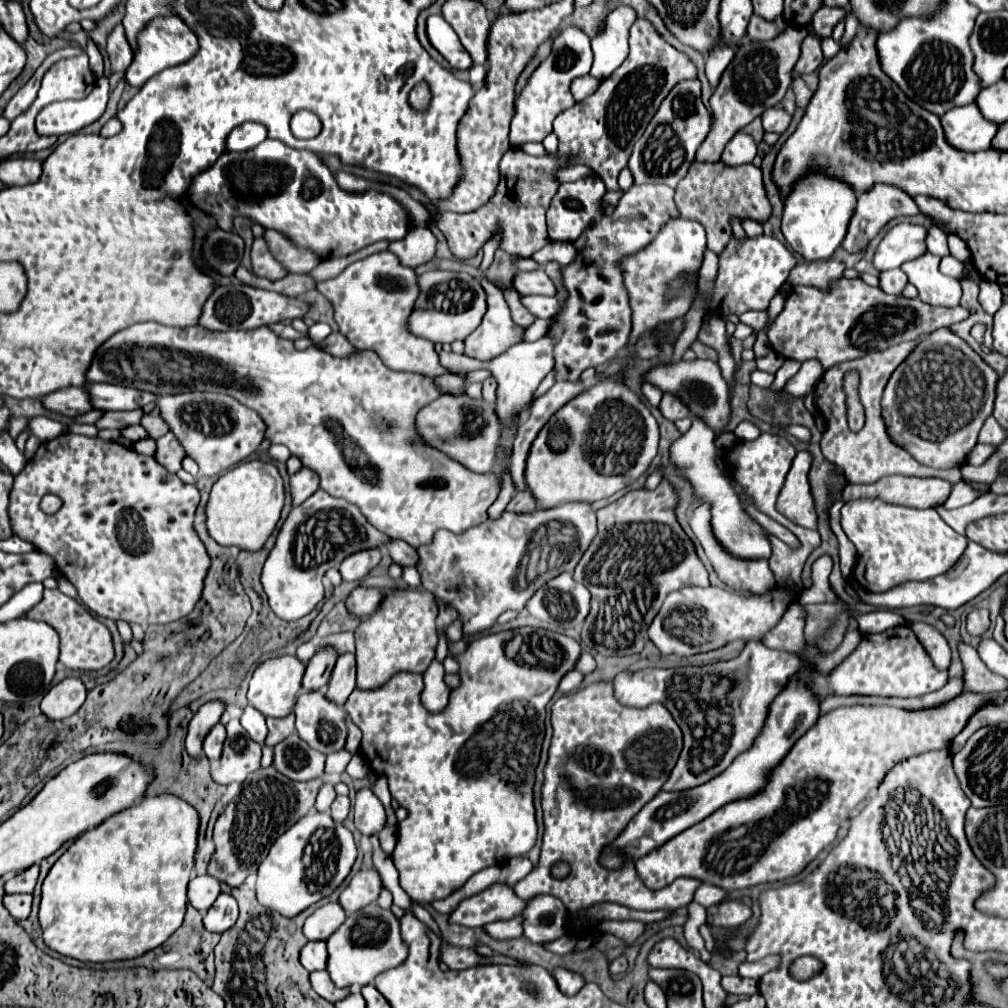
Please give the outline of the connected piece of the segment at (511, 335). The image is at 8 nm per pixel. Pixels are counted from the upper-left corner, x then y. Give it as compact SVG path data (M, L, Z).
M482 277L480 285L486 291L488 311L478 329L466 337L466 355L488 361L504 353L508 347L520 343L524 329L512 321L510 307L502 291L486 277Z

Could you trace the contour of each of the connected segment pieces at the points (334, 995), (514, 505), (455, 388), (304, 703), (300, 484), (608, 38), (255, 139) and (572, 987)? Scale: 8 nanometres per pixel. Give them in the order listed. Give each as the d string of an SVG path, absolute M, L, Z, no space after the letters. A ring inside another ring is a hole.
M316 971L316 973L310 973L310 983L312 983L312 989L324 997L326 1001L330 1003L336 1003L340 999L344 999L350 989L336 989L336 985L332 985L332 979L328 977L328 971Z
M528 491L516 493L514 499L506 507L506 511L510 511L510 513L532 513L534 509L536 509L536 501Z
M446 374L435 378L436 383L443 393L462 395L464 391L464 381L456 374Z
M322 691L300 693L294 705L296 731L316 751L330 755L346 743L346 711L328 701Z
M302 467L298 473L290 477L290 491L292 491L292 503L300 505L312 493L318 491L318 475L312 469Z
M618 7L606 17L606 29L592 39L594 63L590 75L606 79L628 57L628 29L634 21L636 13L632 7Z
M242 123L232 129L226 141L226 149L228 151L250 151L252 147L260 145L268 137L266 133L268 133L266 127L260 123Z
M556 969L554 979L558 981L560 991L566 995L576 995L584 987L584 979L572 971L566 971L566 969Z

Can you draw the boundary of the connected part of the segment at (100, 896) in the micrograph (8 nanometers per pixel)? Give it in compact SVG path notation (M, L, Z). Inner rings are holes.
M160 795L160 797L146 797L144 801L140 801L138 805L124 809L122 813L112 815L108 821L104 821L102 825L86 831L84 835L80 835L66 851L64 855L52 865L48 877L42 883L42 903L40 903L40 927L42 927L42 937L44 943L64 955L64 957L72 957L78 959L82 963L110 963L110 961L126 961L126 959L136 959L142 957L146 951L152 951L156 947L160 947L162 943L168 941L168 937L182 925L184 913L186 913L186 885L188 885L188 877L190 877L190 869L194 865L194 853L196 853L196 837L198 837L198 815L194 811L194 807L190 807L186 801L182 801L180 797L174 795Z

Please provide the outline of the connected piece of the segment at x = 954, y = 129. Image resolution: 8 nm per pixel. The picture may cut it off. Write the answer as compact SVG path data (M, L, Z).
M976 103L952 109L940 117L940 121L950 145L972 153L976 153L976 149L988 149L998 131L998 123L984 119Z

